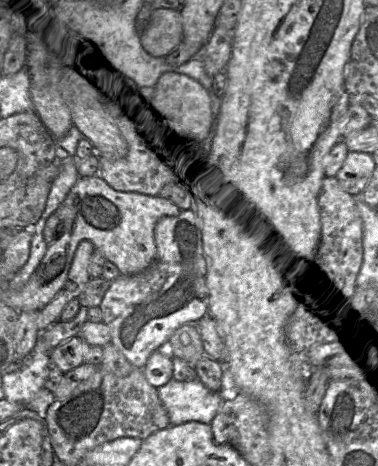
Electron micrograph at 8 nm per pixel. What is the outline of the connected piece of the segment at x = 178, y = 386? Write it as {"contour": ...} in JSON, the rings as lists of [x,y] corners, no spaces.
{"contour":[[[172,379],[166,385],[158,388],[158,393],[169,414],[170,426],[181,425],[190,421],[211,424],[225,402],[220,393],[209,390],[200,379],[190,382]]]}

